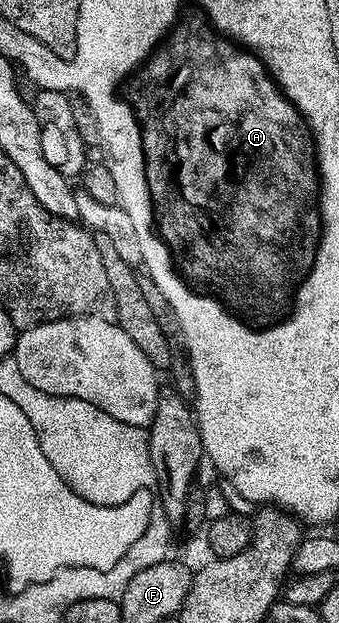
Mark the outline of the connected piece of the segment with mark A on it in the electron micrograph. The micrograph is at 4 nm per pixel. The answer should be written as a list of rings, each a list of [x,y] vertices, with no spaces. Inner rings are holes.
[[[183,16],[171,28],[158,48],[146,58],[138,77],[138,93],[128,97],[142,127],[142,146],[146,159],[146,178],[150,202],[154,205],[154,224],[162,242],[170,249],[176,268],[191,286],[205,291],[214,300],[222,302],[235,317],[254,327],[277,325],[291,312],[300,286],[314,270],[318,244],[322,241],[322,208],[318,206],[320,178],[318,154],[314,148],[314,134],[302,113],[282,94],[266,64],[257,53],[241,46],[237,40],[218,32],[205,16]],[[207,205],[214,214],[206,217],[202,208]]]

